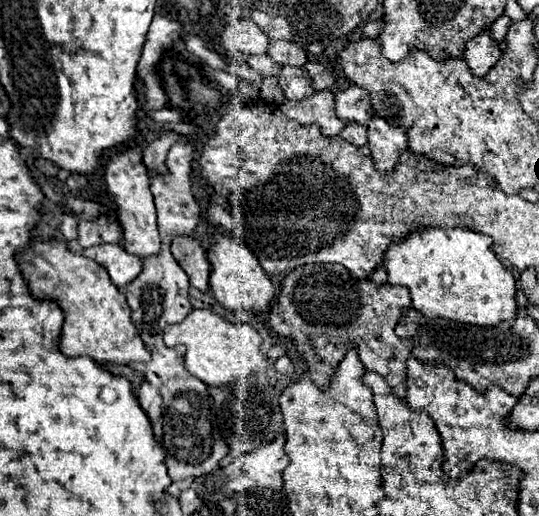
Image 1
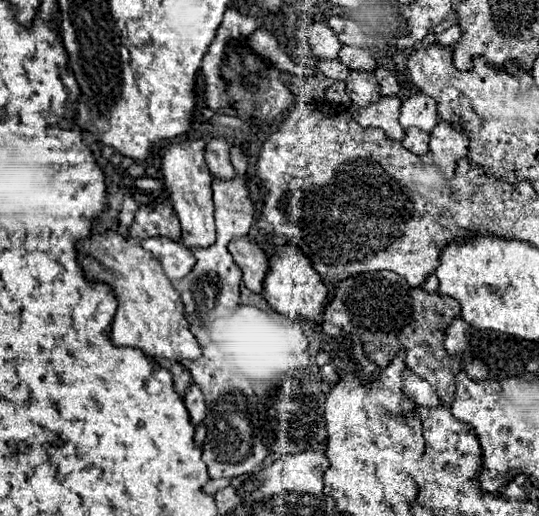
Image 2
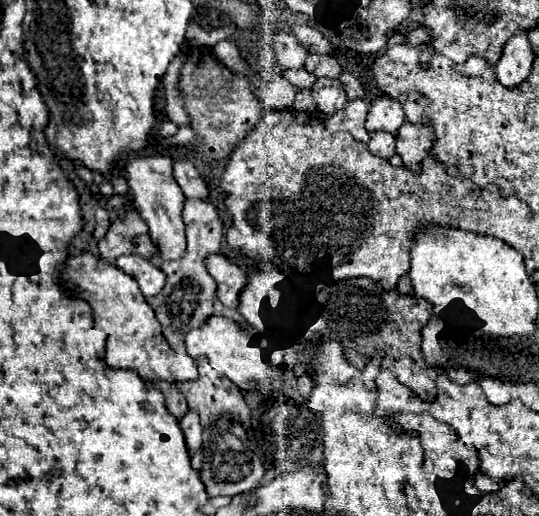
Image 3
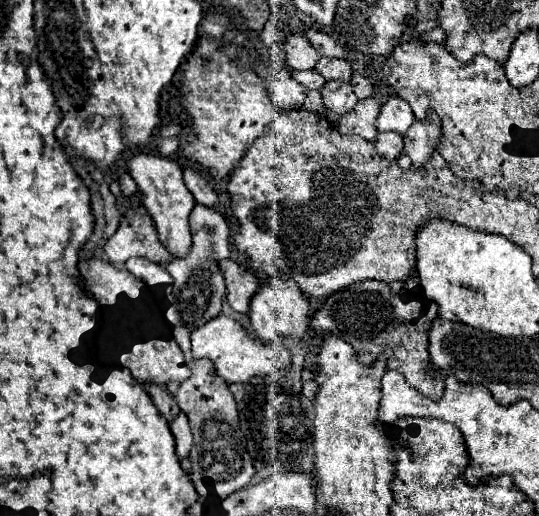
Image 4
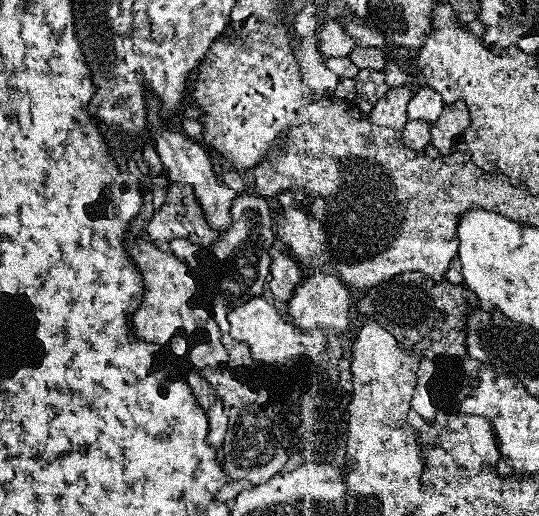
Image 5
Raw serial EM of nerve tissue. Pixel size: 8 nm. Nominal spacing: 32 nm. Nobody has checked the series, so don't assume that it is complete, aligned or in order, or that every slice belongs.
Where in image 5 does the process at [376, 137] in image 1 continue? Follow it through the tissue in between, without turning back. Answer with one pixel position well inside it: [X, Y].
[454, 121]

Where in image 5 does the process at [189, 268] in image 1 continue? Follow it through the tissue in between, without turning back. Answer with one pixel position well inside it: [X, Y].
[286, 274]

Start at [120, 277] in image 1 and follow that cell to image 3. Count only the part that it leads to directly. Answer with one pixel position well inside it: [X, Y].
[151, 278]

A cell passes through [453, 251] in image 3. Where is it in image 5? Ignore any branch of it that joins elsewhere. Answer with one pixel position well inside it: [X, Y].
[528, 273]

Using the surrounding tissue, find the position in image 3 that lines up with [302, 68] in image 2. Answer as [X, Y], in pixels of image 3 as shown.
[266, 78]

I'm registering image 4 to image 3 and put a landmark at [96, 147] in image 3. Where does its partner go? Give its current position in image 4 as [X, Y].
[104, 149]

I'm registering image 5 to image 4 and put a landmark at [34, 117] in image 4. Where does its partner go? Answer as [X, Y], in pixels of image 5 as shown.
[64, 93]

